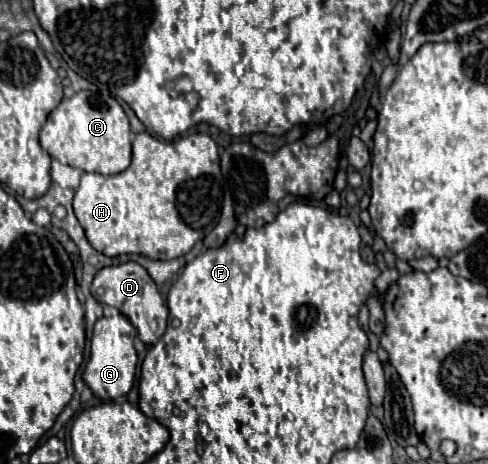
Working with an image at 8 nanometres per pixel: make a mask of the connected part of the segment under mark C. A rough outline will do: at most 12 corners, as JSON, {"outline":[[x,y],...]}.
{"outline":[[63,99],[39,135],[57,161],[115,175],[131,163],[123,107]]}

